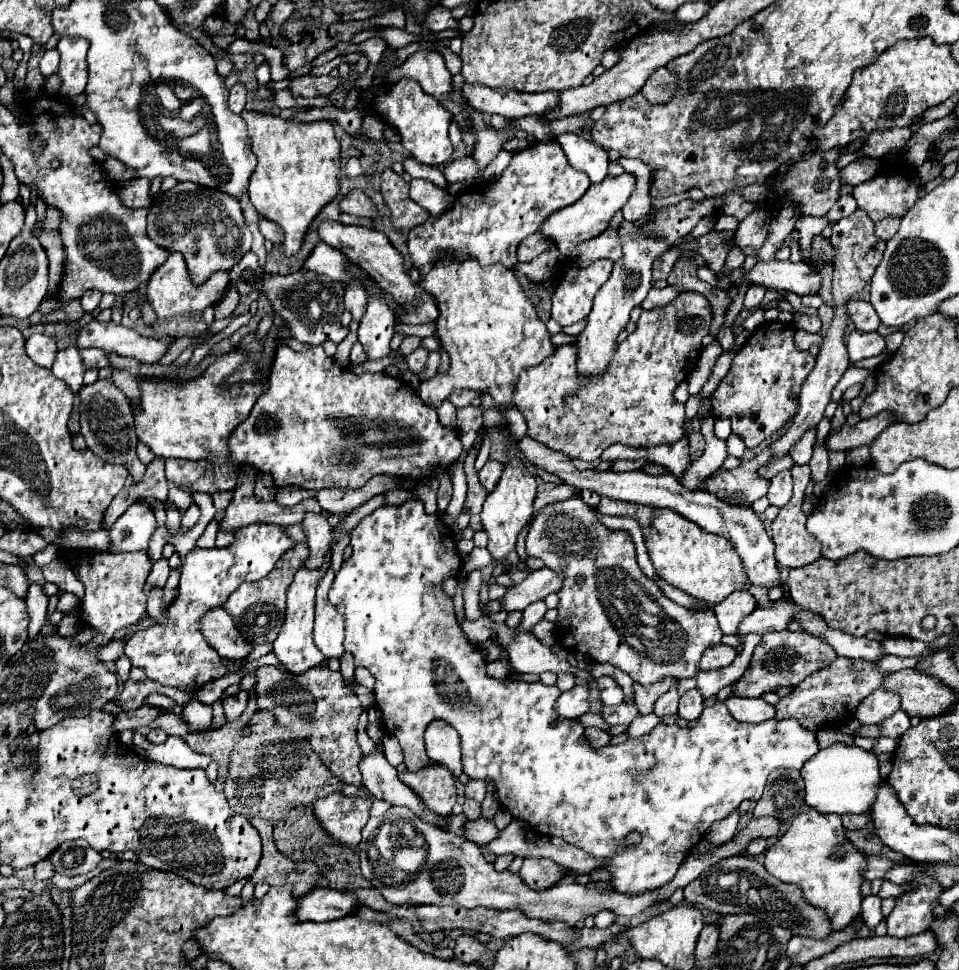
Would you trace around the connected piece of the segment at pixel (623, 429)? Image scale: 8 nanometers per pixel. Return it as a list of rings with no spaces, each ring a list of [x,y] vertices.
[[[684,292],[666,306],[644,310],[636,330],[622,344],[618,344],[610,368],[600,378],[594,376],[588,384],[584,384],[576,374],[576,346],[558,346],[540,366],[524,370],[516,380],[514,404],[528,422],[528,436],[546,444],[550,450],[564,452],[568,458],[578,458],[584,462],[598,460],[600,454],[616,442],[634,448],[674,444],[684,436],[684,404],[678,404],[672,392],[696,366],[702,338],[710,332],[710,320],[710,304],[698,292]]]

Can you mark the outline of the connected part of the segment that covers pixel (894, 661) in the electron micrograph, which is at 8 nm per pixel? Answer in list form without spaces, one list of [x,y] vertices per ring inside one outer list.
[[[924,654],[920,656],[910,656],[910,658],[902,658],[902,656],[884,656],[878,666],[882,672],[898,672],[898,670],[904,670],[904,668],[914,668],[916,662],[924,658]]]

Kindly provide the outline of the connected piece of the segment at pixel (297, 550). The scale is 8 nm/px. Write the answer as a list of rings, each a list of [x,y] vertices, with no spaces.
[[[296,544],[292,550],[288,550],[274,566],[274,570],[264,576],[260,582],[242,582],[240,588],[228,598],[224,604],[224,610],[228,610],[234,616],[236,628],[244,638],[252,644],[258,642],[274,642],[282,624],[284,624],[284,612],[286,612],[286,590],[292,584],[294,574],[304,566],[308,558],[308,546]]]

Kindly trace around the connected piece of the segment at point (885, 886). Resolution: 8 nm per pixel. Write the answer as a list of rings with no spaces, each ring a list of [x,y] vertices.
[[[883,880],[881,889],[878,893],[878,895],[882,898],[888,898],[888,897],[898,897],[900,894],[903,894],[904,892],[899,892],[900,887],[897,884],[894,884],[888,880]]]

